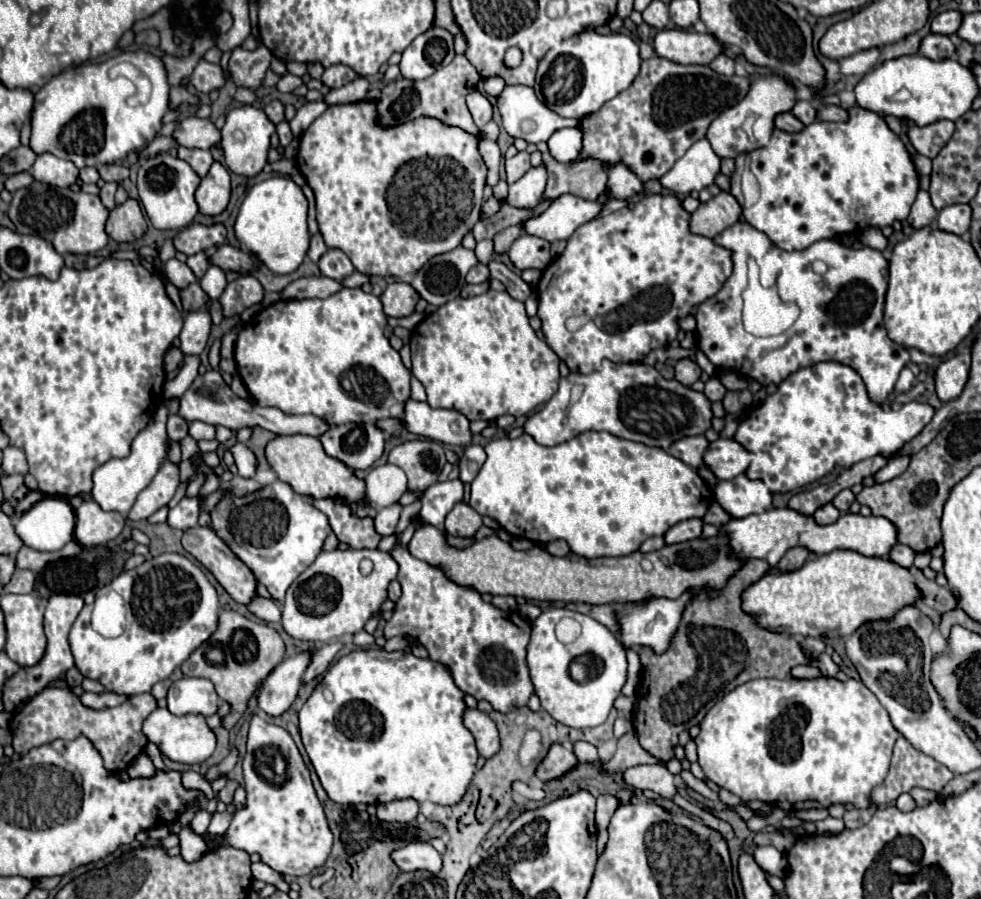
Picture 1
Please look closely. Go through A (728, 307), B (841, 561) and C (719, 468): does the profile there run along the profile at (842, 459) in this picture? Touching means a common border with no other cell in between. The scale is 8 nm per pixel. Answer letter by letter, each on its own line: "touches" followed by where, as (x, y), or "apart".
A: touches (841, 364)
B: apart
C: touches (747, 450)

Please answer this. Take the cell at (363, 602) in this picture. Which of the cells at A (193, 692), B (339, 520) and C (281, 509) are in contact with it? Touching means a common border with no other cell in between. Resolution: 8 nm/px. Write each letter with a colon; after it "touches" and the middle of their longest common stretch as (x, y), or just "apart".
A: apart
B: touches (363, 548)
C: touches (299, 575)

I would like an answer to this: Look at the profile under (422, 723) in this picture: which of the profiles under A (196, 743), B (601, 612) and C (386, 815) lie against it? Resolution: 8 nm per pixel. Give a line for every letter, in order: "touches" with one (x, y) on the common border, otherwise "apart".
A: apart
B: apart
C: touches (400, 800)

